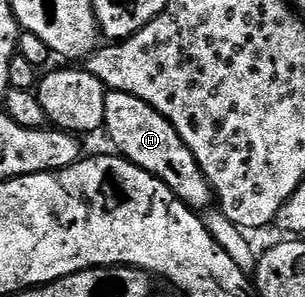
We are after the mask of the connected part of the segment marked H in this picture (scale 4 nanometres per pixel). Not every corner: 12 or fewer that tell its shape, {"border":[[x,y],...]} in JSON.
{"border":[[109,91],[104,127],[117,152],[184,204],[214,190],[178,129],[130,93]]}

